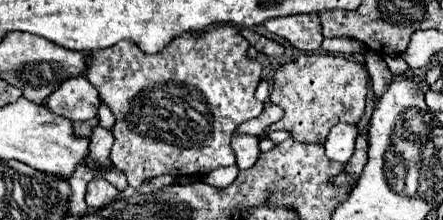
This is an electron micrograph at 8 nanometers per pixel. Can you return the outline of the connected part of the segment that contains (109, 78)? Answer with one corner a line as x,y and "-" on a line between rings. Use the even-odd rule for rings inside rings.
214,26
210,32
200,32
200,34
180,34
180,38
174,38
160,54
144,54
140,48
136,48
134,42
118,42
116,46
112,48
106,48
106,50
100,50
100,52
94,52
92,58
88,60
88,72
84,74
88,78
88,82
100,92
100,100
108,104
108,108
114,112
116,116
116,124
112,128
114,132
114,146
112,146
112,152
110,152
110,158
112,158
112,164
122,170
126,174
126,180
130,186
138,188
146,178
154,178
154,176
160,176
160,174
170,174
170,176
206,176
208,172
212,172
214,168
218,166
232,166
236,156
234,156
234,150
230,146
230,138
232,138
232,132
246,120
250,118
256,118
260,116
264,104
260,100
254,98
254,92
256,92
256,86
260,82
260,72
262,72
262,64
256,62
256,60
250,60
246,56
246,50
248,50
248,42
246,38
236,30
236,26

